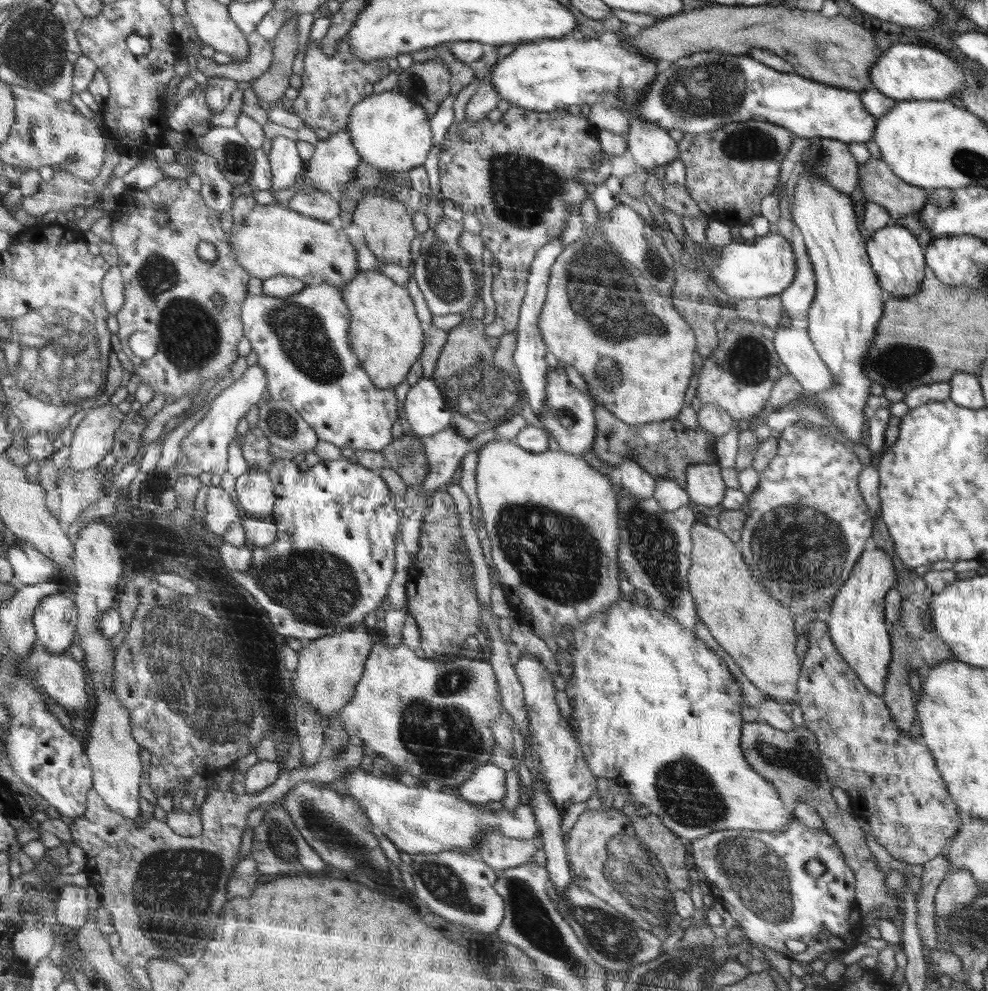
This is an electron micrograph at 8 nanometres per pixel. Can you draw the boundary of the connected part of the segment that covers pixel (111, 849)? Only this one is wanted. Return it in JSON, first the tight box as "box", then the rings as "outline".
{"box":[70,744,363,972],"outline":[[[349,744],[343,753],[318,758],[318,763],[310,768],[300,766],[290,772],[281,772],[274,784],[264,788],[256,796],[246,794],[240,798],[229,786],[214,782],[212,791],[201,807],[204,832],[195,837],[178,834],[168,822],[157,820],[154,816],[147,819],[140,814],[138,818],[126,818],[123,814],[114,811],[98,790],[92,789],[87,813],[83,817],[74,819],[70,825],[74,835],[73,841],[86,852],[85,872],[88,874],[89,882],[99,891],[103,906],[114,915],[114,924],[121,936],[121,945],[115,948],[114,953],[118,962],[126,968],[129,968],[130,963],[134,963],[149,972],[152,959],[168,957],[192,972],[204,958],[208,944],[214,940],[216,928],[222,921],[220,920],[222,910],[231,900],[228,894],[230,877],[238,865],[242,832],[244,828],[248,828],[244,818],[240,816],[242,814],[246,816],[252,808],[266,807],[268,802],[274,802],[277,798],[282,801],[284,795],[298,783],[312,781],[336,785],[342,774],[360,767],[363,755],[362,746]]]}

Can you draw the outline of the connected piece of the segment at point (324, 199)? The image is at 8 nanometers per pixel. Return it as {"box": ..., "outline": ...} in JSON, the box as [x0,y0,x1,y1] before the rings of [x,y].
{"box":[289,190,340,223],"outline":[[[322,190],[299,191],[290,199],[289,208],[306,217],[315,217],[324,223],[330,223],[330,220],[336,218],[340,212],[332,196],[328,196],[328,192]]]}

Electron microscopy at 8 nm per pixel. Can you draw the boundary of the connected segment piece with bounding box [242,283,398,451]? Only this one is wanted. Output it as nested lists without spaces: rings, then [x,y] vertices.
[[[320,283],[317,285],[305,285],[300,292],[286,297],[268,295],[266,293],[246,297],[246,302],[242,305],[242,326],[245,327],[246,338],[250,340],[252,352],[255,352],[256,356],[258,356],[258,366],[264,368],[264,374],[266,374],[267,392],[265,399],[290,402],[298,411],[298,414],[314,429],[319,440],[332,442],[334,446],[338,446],[340,449],[381,451],[382,447],[388,446],[392,442],[391,428],[398,418],[398,401],[396,400],[396,395],[394,395],[393,387],[380,389],[380,387],[372,383],[372,379],[360,365],[360,360],[358,360],[353,350],[350,349],[350,338],[348,338],[350,313],[348,312],[350,312],[350,309],[346,307],[345,299],[342,298],[338,287],[328,283]]]

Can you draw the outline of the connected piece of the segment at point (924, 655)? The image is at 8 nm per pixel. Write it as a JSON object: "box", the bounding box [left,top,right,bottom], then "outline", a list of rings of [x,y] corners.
{"box":[873,516,954,735],"outline":[[[881,516],[874,518],[876,528],[874,529],[874,544],[873,546],[881,549],[886,555],[891,556],[893,568],[897,574],[903,574],[903,578],[895,583],[894,589],[900,594],[901,604],[898,619],[890,629],[890,634],[893,635],[893,662],[890,665],[889,680],[886,682],[885,694],[881,697],[885,699],[886,704],[890,708],[890,713],[893,714],[893,720],[902,735],[908,734],[910,727],[914,721],[914,715],[917,712],[917,698],[911,690],[908,680],[912,672],[919,673],[920,670],[929,670],[938,664],[945,661],[954,661],[954,652],[950,649],[950,645],[946,645],[946,641],[942,640],[938,632],[935,631],[933,614],[930,611],[930,604],[935,598],[935,593],[922,576],[911,576],[912,569],[905,568],[903,560],[897,556],[893,537],[889,534],[889,529],[882,522]]]}

